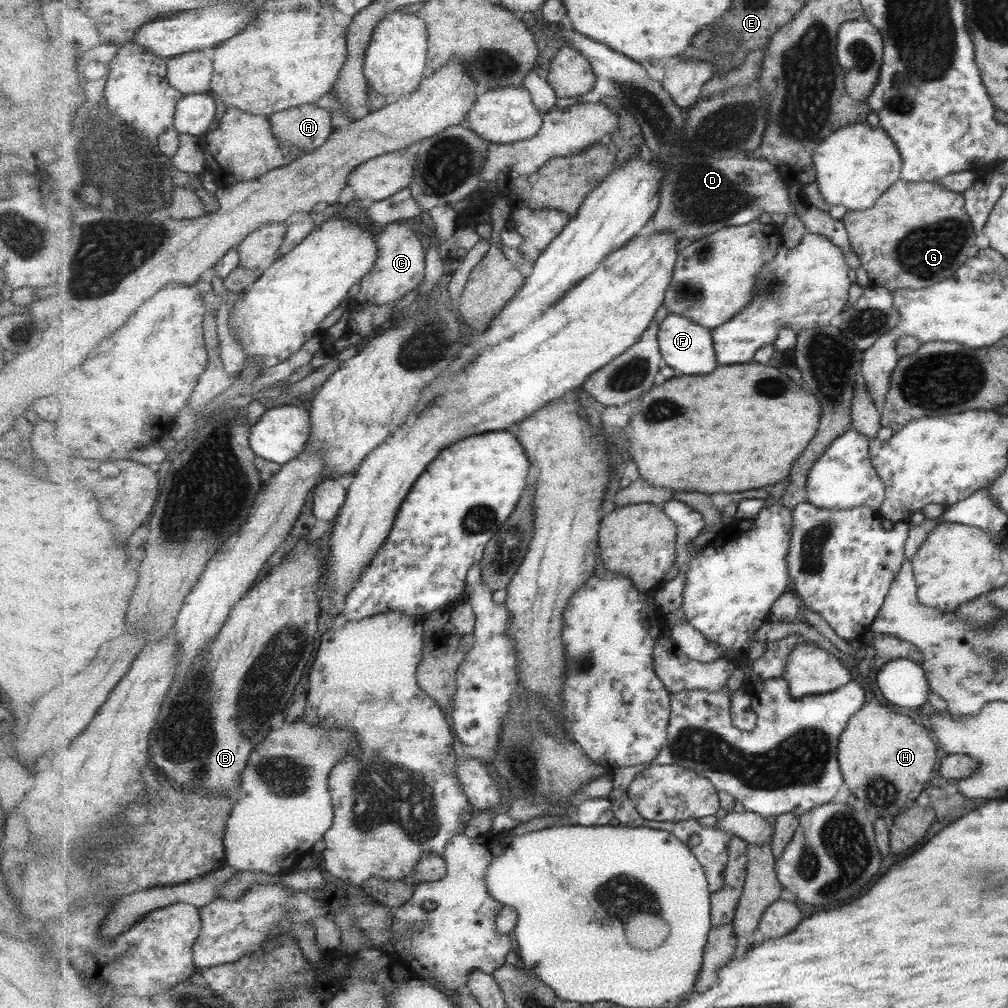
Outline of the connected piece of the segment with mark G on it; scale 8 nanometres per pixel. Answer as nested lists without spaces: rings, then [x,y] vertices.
[[[898,179],[878,196],[874,207],[865,211],[848,211],[842,221],[848,228],[853,251],[866,270],[869,284],[881,285],[883,288],[927,288],[949,278],[979,249],[977,236],[966,213],[965,198],[961,193],[949,191],[940,182],[907,182]]]

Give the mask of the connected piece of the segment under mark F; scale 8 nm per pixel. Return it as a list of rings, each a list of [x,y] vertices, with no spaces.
[[[669,313],[660,324],[660,349],[665,363],[675,370],[677,375],[706,375],[711,374],[720,366],[715,351],[715,340],[712,329],[696,323],[689,317],[679,313]]]

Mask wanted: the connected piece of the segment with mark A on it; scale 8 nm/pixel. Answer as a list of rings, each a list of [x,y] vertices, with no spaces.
[[[315,103],[274,112],[269,117],[281,148],[299,148],[301,154],[323,147],[335,130],[333,114]]]

